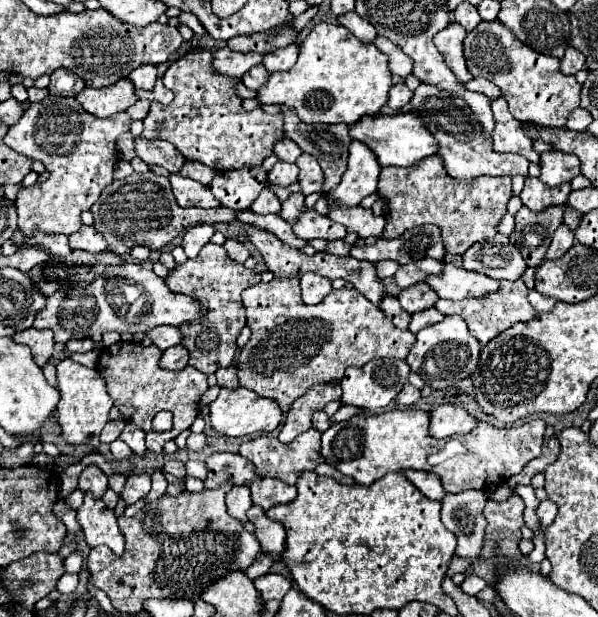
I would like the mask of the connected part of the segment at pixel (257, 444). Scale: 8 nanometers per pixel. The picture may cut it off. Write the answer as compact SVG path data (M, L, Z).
M310 428L308 432L300 434L290 444L280 442L276 436L258 436L258 438L252 438L248 442L240 444L240 456L250 460L256 466L256 472L260 476L270 476L270 478L278 478L286 484L296 484L298 476L304 470L314 470L316 468L314 464L322 460L322 456L318 454L318 442L320 442L320 430L316 430L316 428Z

